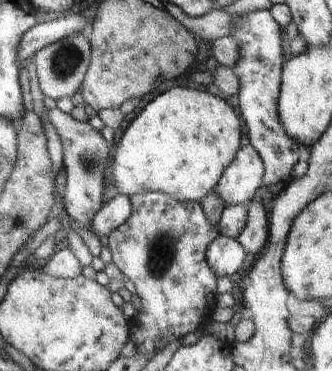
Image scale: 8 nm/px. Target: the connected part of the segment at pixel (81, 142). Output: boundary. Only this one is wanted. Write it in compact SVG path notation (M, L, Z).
M57 107L49 110L51 123L61 137L64 146L65 170L67 173L66 208L72 224L89 230L98 213L106 206L107 170L111 160L111 144L97 128L88 122L75 120L70 113Z

